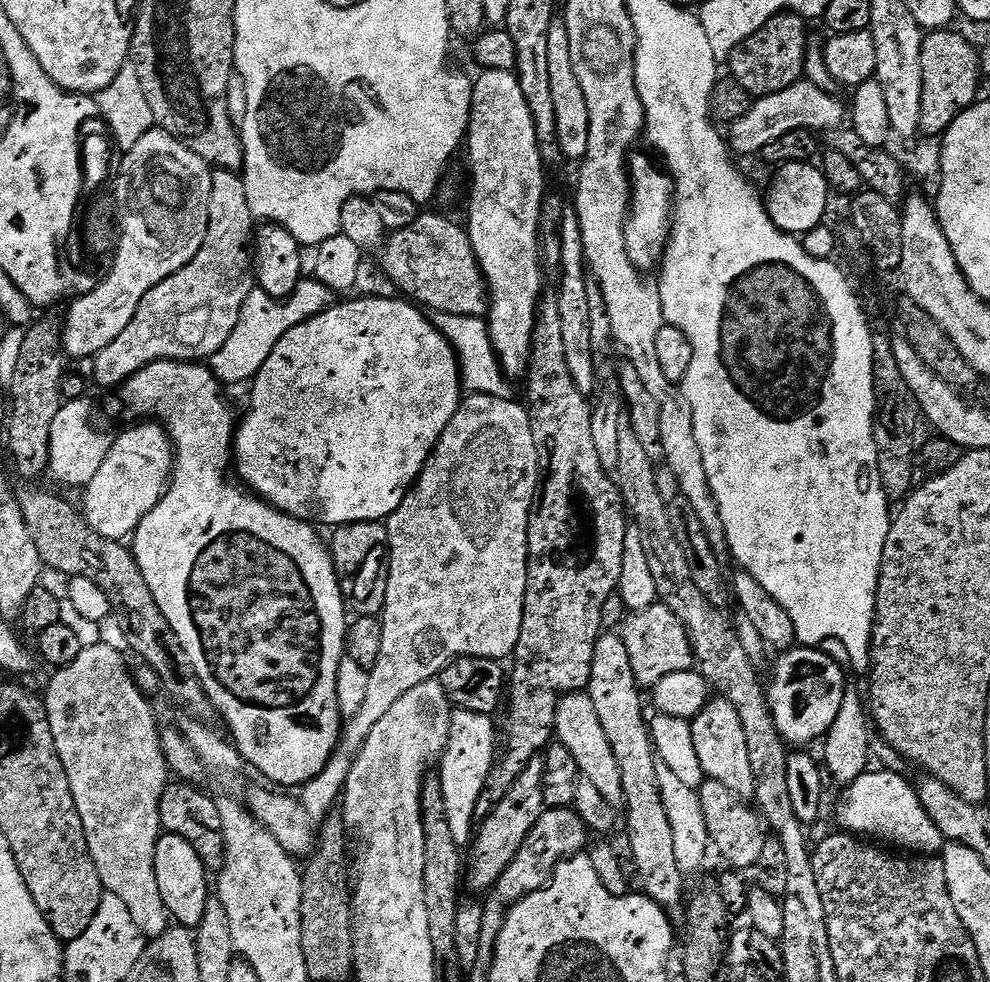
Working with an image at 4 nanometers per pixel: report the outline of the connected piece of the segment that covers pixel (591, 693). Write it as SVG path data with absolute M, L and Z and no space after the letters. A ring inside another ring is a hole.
M601 634L594 646L592 673L587 686L588 697L594 702L594 710L602 721L602 730L610 741L610 750L614 750L614 759L618 761L618 770L622 770L622 794L624 795L623 815L628 815L626 835L634 850L635 879L640 880L643 895L648 896L659 908L669 914L679 913L686 904L684 884L686 877L678 870L677 855L674 854L674 835L670 821L666 818L659 792L656 763L658 757L652 746L650 724L644 720L644 704L640 701L642 689L634 678L630 667L630 654L622 646L618 634Z

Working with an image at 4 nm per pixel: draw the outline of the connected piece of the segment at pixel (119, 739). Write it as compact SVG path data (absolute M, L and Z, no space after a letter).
M95 644L89 648L84 648L70 666L55 669L51 673L52 681L48 684L48 689L42 692L44 709L50 722L50 734L54 734L54 746L58 750L58 758L62 758L62 770L66 770L66 778L70 778L70 794L74 794L74 806L78 810L78 818L82 818L82 830L86 830L86 846L90 846L90 858L94 858L94 866L98 870L98 878L102 882L105 893L118 897L130 910L130 918L134 918L134 926L142 930L146 938L160 936L170 926L170 917L166 911L166 902L162 902L162 894L158 891L158 874L154 870L154 854L156 853L156 843L161 838L162 829L160 826L160 799L164 789L170 783L170 773L168 763L164 757L164 751L160 745L161 729L156 728L156 716L152 713L149 697L140 691L136 685L136 677L130 671L125 653L114 650L114 646L105 644Z

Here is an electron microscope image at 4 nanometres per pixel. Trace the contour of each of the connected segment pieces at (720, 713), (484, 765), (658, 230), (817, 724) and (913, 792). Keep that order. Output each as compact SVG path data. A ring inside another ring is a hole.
M723 698L709 699L705 708L690 721L692 725L692 737L694 738L694 751L698 753L698 762L702 762L702 770L707 779L714 782L722 782L734 794L751 801L756 795L756 783L754 782L754 770L750 770L750 753L746 751L746 734L742 731L742 718L734 711L734 706Z
M456 708L450 722L448 745L438 764L442 794L446 798L446 819L450 822L454 838L461 842L471 841L474 835L478 794L482 794L482 786L490 774L492 761L498 751L498 732L497 729L495 732L492 722L492 716Z
M636 150L630 156L630 183L632 185L632 202L628 214L628 222L624 226L626 238L626 254L630 254L630 262L641 270L655 269L661 263L664 255L664 245L668 242L668 234L672 226L672 205L674 189L671 175L659 163L655 164L646 153Z
M793 646L781 656L784 657L777 662L772 681L766 684L768 708L780 737L792 746L819 741L827 735L842 709L843 694L850 685L844 680L846 668L816 646Z
M875 770L863 772L843 792L844 797L836 808L836 816L845 833L855 834L860 838L875 838L877 841L885 840L880 842L885 845L897 844L900 847L897 849L907 850L912 854L936 854L943 849L945 836L938 830L938 826L934 826L930 815L923 809L917 789L912 784L908 785L898 773Z

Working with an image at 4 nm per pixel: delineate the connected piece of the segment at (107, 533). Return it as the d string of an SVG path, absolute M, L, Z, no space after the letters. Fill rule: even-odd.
M136 422L133 424L136 424L133 428L126 429L120 437L117 435L113 439L109 453L98 469L98 474L90 478L88 486L82 492L84 494L82 515L85 522L95 532L102 534L102 538L121 542L127 541L135 533L137 526L142 522L142 518L146 518L146 514L150 514L150 510L154 510L154 506L158 506L158 502L168 491L172 479L174 449L167 428L156 422Z

